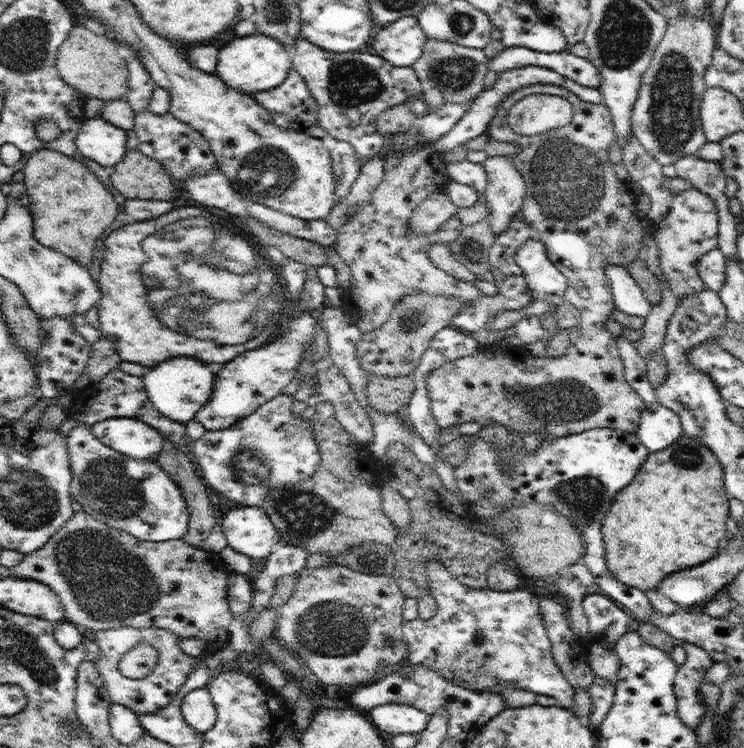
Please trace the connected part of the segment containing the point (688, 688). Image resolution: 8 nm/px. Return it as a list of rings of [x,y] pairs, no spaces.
[[[683,642],[686,662],[678,667],[674,679],[678,717],[684,726],[696,731],[706,713],[705,702],[699,693],[699,686],[706,671],[713,665],[712,658],[702,648]]]

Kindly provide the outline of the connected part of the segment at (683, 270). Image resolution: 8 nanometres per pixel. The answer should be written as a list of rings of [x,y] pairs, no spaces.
[[[692,187],[674,195],[666,218],[654,224],[659,267],[678,303],[683,302],[689,294],[705,289],[697,266],[704,254],[718,247],[718,223],[716,203],[707,194]]]

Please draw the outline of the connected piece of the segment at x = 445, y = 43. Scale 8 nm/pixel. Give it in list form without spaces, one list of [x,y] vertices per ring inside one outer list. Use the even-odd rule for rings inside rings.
[[[427,38],[421,57],[411,67],[424,84],[438,88],[446,102],[463,105],[474,101],[483,92],[489,58],[483,49],[468,48],[449,40]]]

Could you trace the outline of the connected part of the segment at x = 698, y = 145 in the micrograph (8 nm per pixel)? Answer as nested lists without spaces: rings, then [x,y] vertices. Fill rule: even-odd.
[[[681,14],[677,20],[670,23],[665,35],[654,51],[651,63],[644,72],[638,92],[638,100],[632,110],[632,132],[656,162],[662,167],[674,165],[679,159],[696,156],[707,143],[700,120],[700,104],[707,89],[704,73],[713,59],[717,44],[717,30],[711,20],[704,20],[693,14]]]

